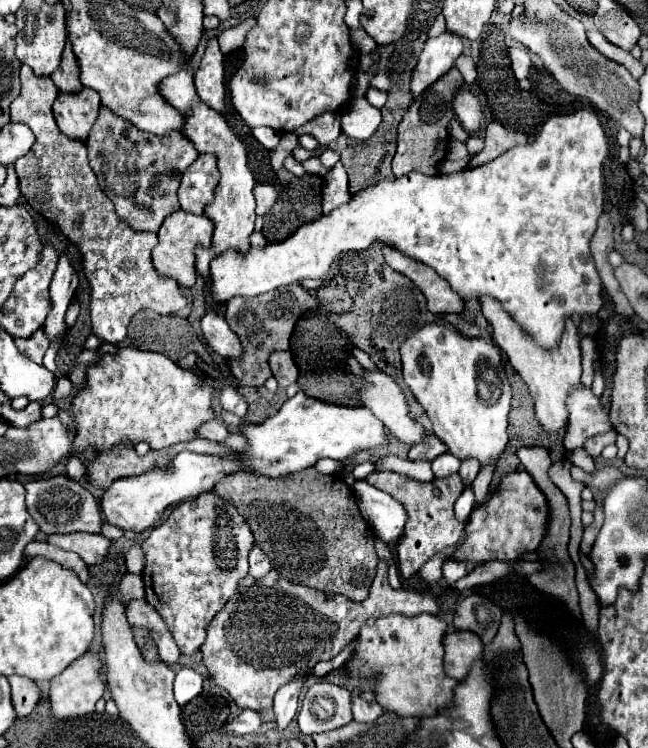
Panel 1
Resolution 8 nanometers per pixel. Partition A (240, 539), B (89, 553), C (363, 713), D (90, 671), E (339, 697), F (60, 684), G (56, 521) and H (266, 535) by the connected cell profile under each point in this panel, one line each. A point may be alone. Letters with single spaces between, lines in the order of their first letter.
A
B
C
D F
E
G
H

